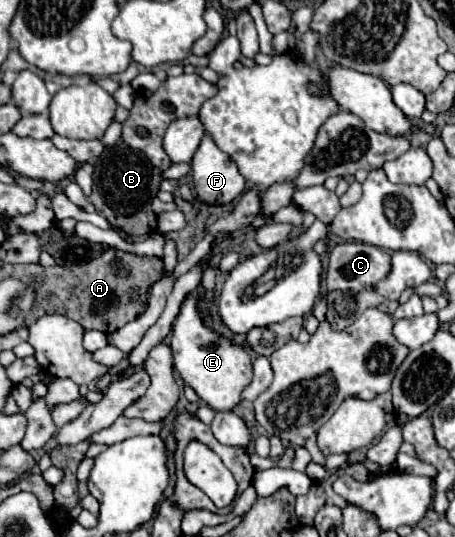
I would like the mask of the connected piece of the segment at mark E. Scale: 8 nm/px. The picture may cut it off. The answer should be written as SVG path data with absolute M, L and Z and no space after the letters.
M199 290L189 292L181 302L181 310L173 322L171 350L175 358L175 370L181 374L185 384L189 384L213 410L233 410L241 402L241 392L251 382L251 356L241 344L235 344L233 340L205 326L197 298Z

